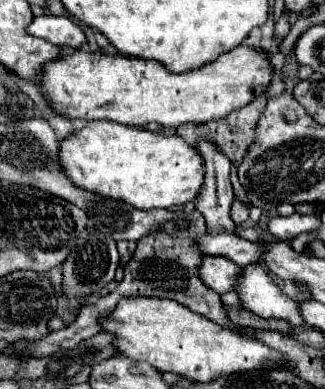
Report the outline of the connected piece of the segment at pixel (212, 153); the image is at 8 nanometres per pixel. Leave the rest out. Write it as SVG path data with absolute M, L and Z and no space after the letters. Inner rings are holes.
M199 138L197 148L201 156L205 158L205 184L199 194L199 198L193 202L195 208L203 214L203 218L209 222L209 232L233 232L233 220L229 216L229 208L233 202L233 188L229 182L229 158L213 144L211 140Z

